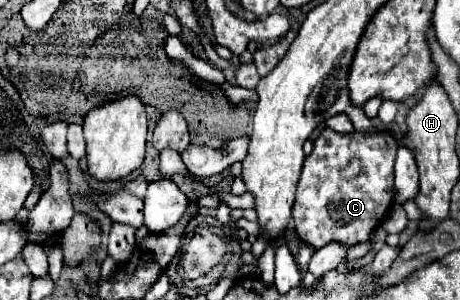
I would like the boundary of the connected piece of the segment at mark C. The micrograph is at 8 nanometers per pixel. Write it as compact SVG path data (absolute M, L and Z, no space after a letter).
M330 128L322 130L322 134L314 142L314 150L306 156L300 182L296 188L296 200L292 208L294 226L298 236L308 242L312 248L322 248L330 242L346 242L354 246L358 242L368 242L372 230L382 222L394 202L394 158L396 158L398 142L390 130L380 130L372 134L350 132L340 134Z

